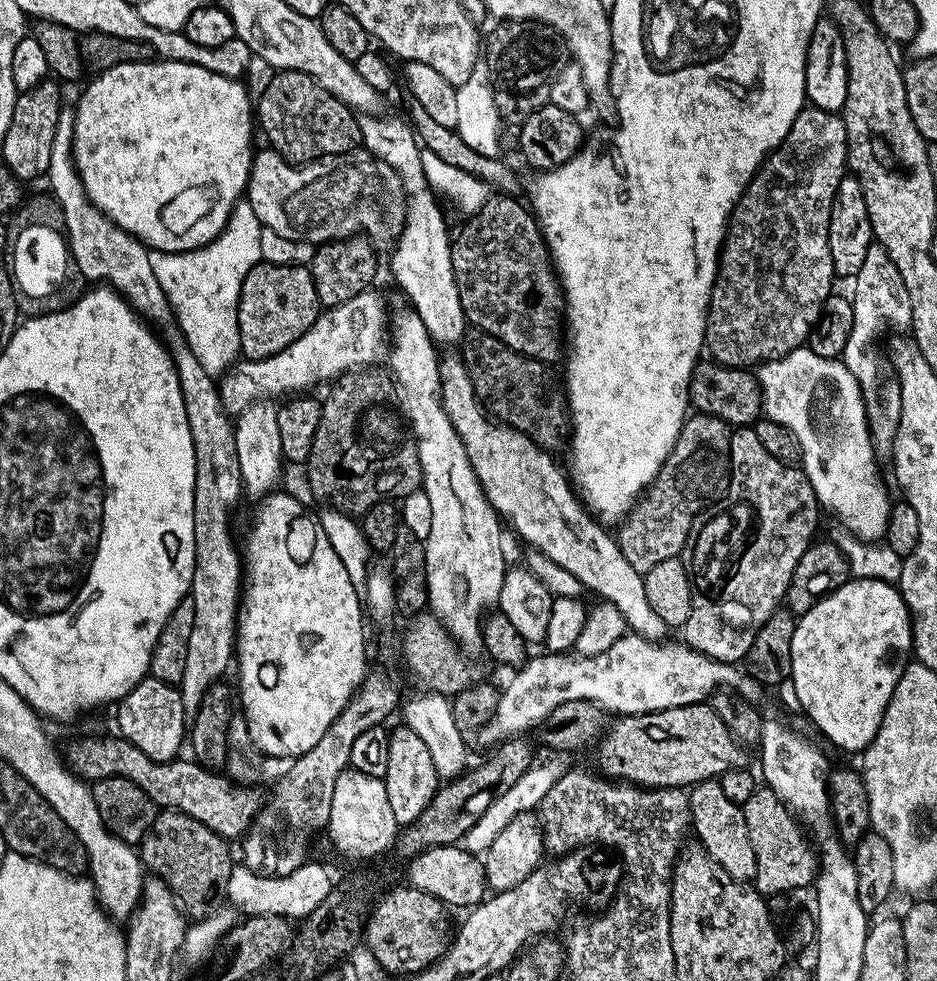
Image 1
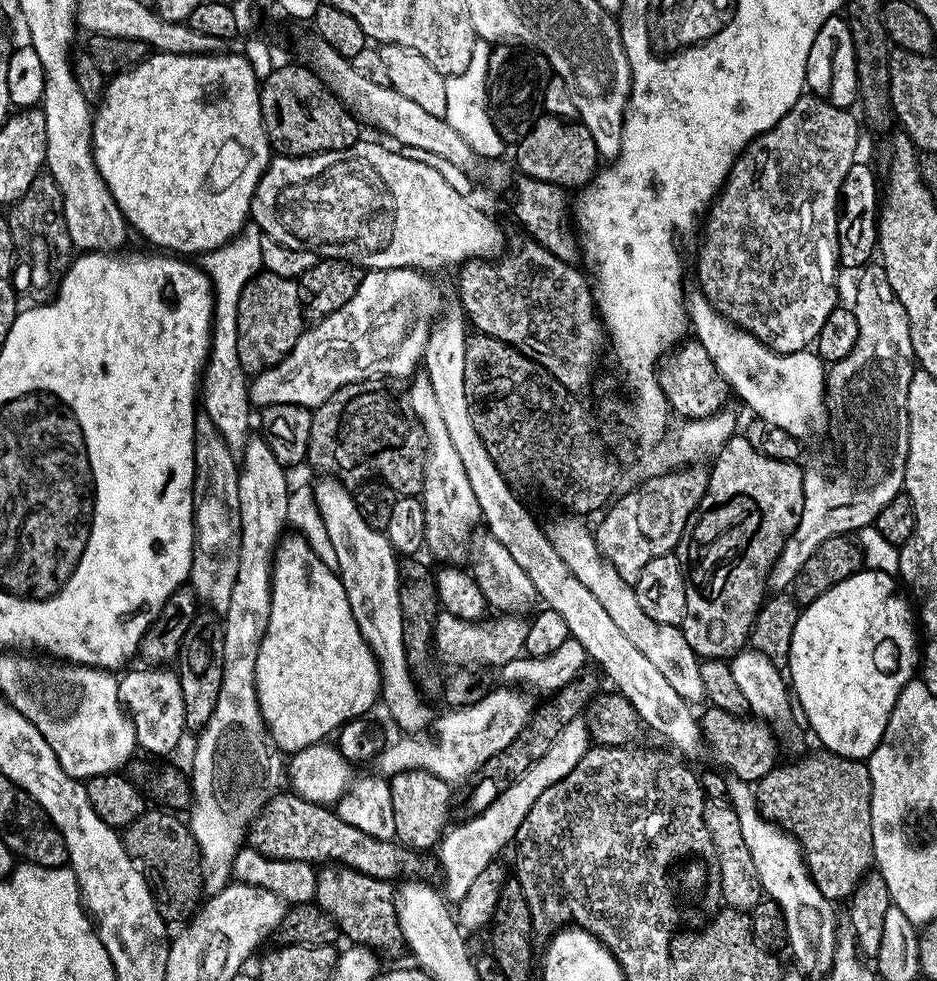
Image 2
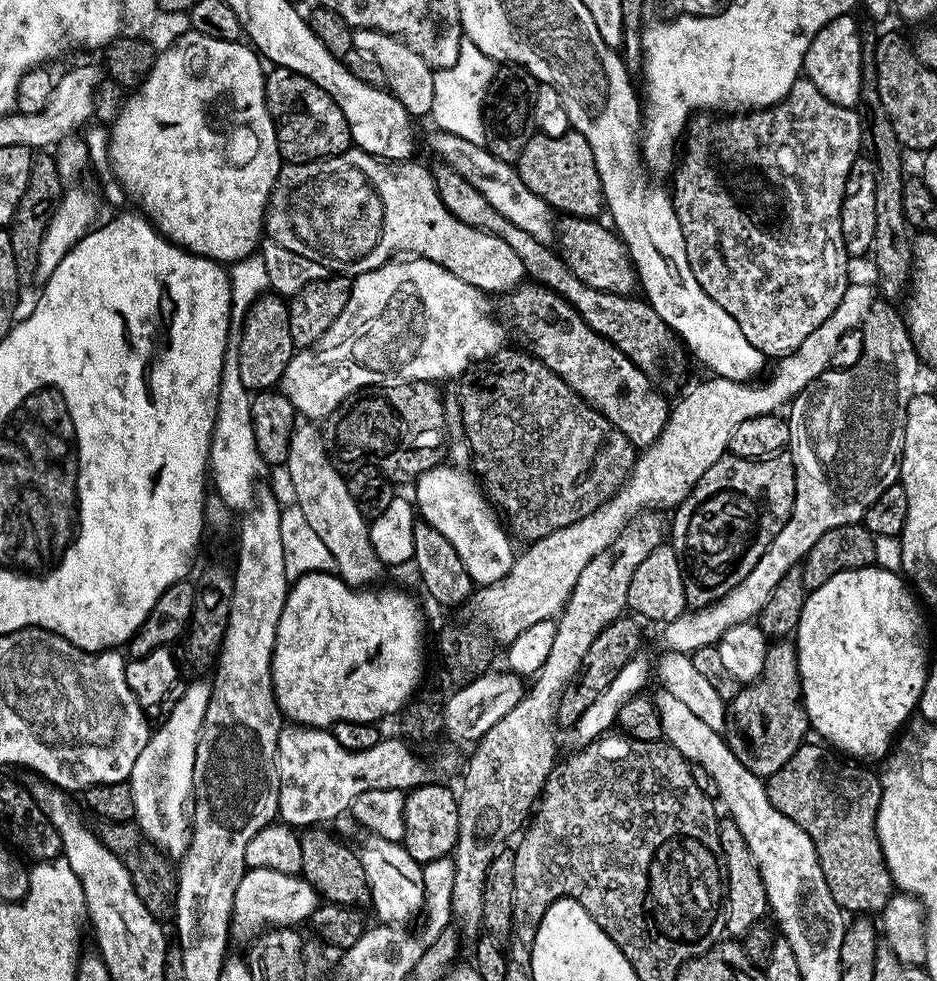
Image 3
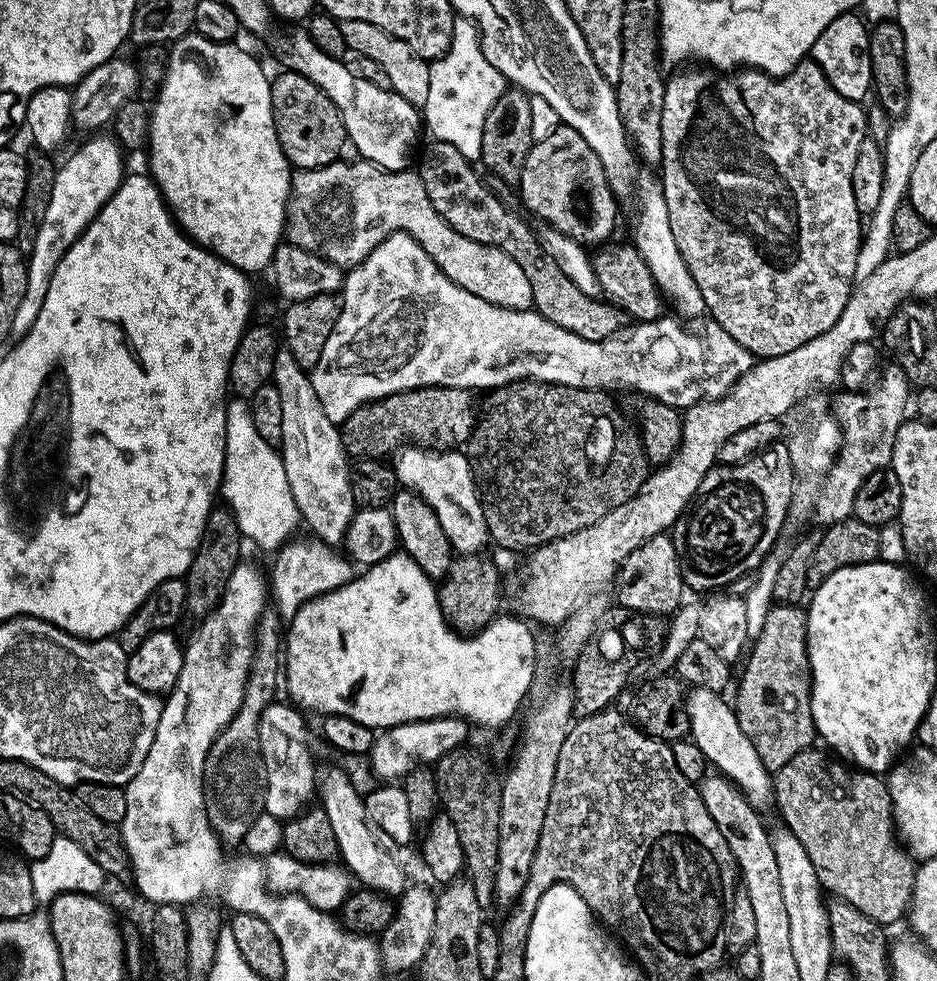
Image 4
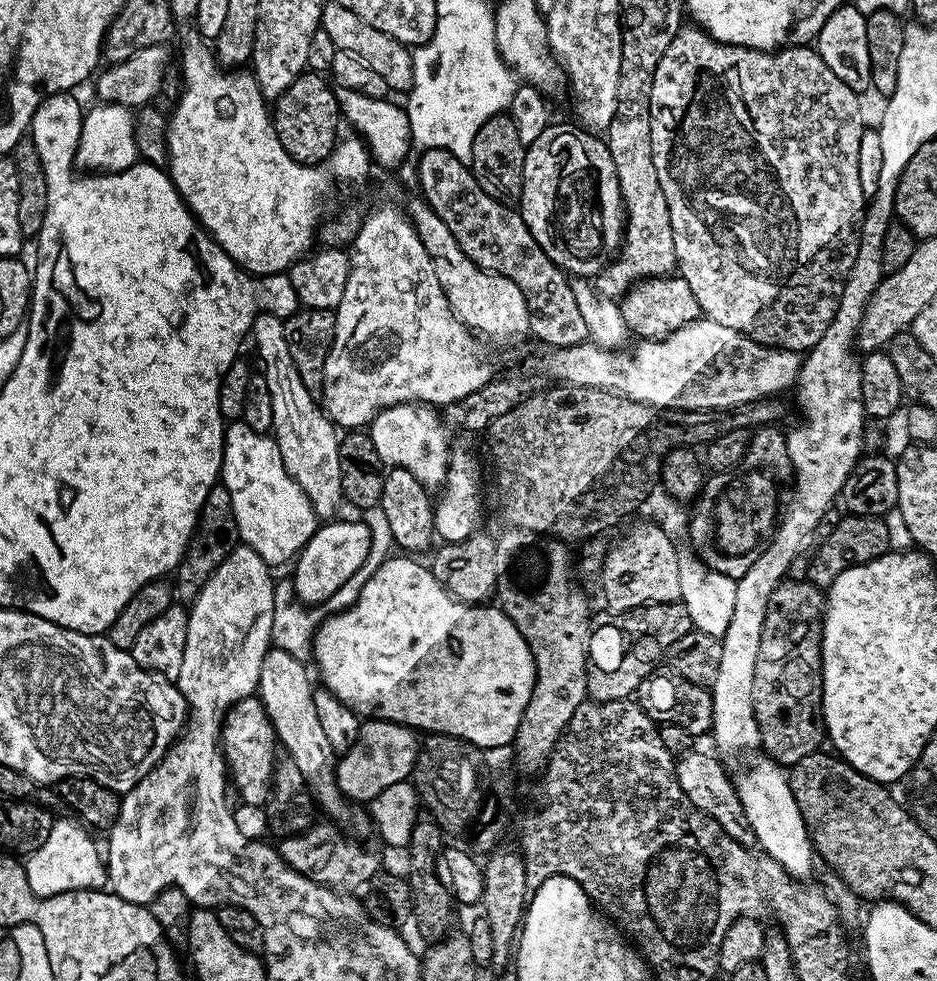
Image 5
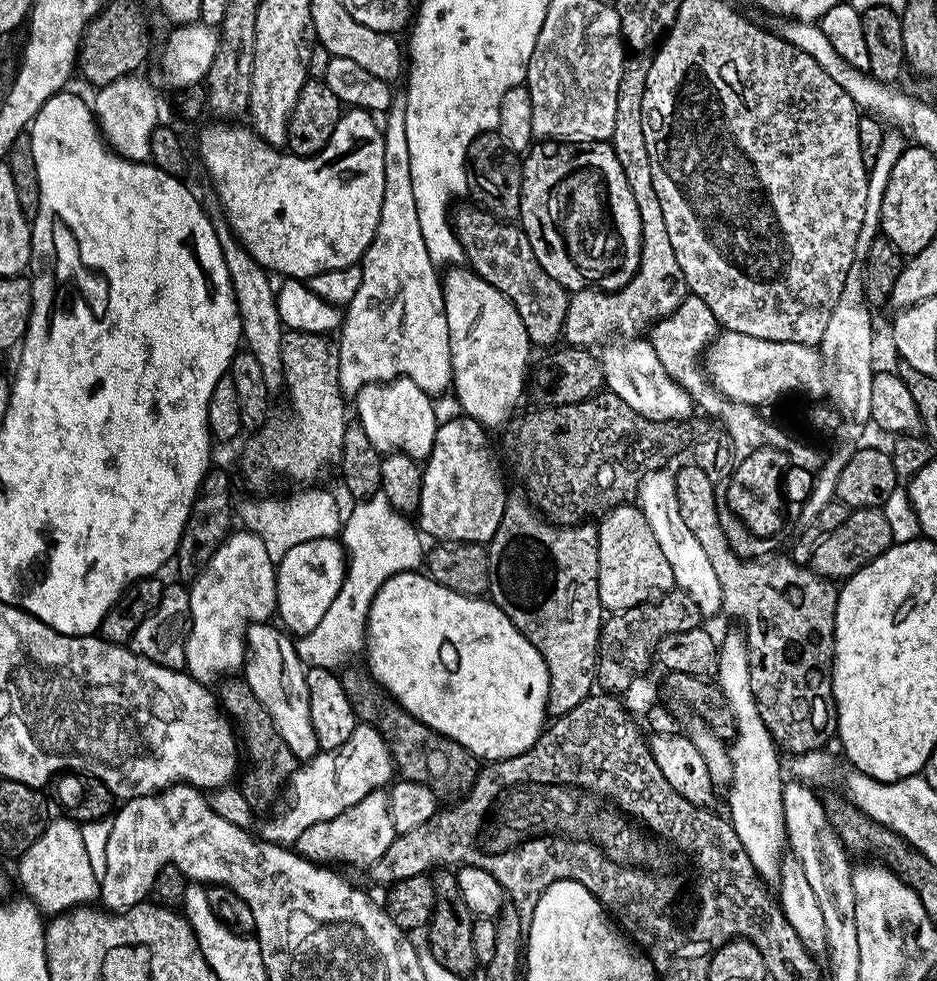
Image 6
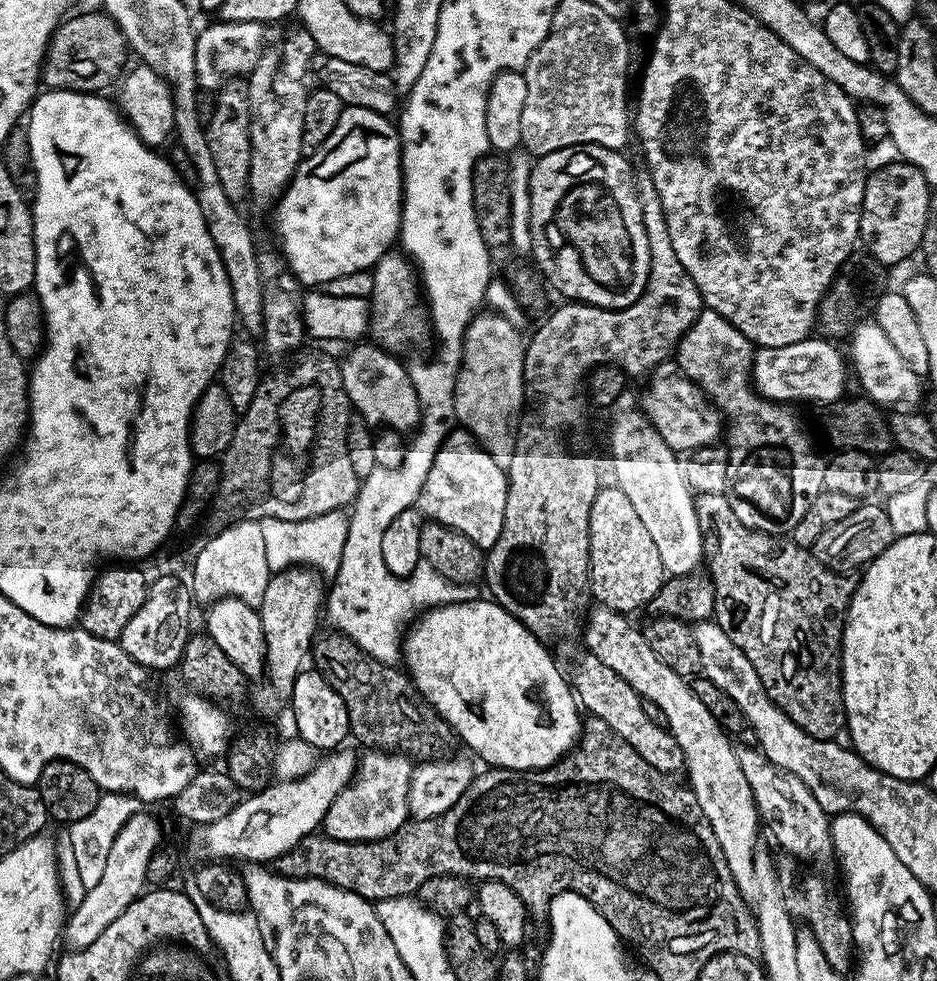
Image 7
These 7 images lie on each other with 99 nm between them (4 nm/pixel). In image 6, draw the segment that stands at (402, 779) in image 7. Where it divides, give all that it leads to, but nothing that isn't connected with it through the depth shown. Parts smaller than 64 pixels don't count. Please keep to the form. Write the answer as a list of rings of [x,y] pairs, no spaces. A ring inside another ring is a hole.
[[[381,790],[368,794],[337,817],[310,826],[296,840],[294,848],[313,864],[353,864],[356,868],[368,870],[374,862],[378,862],[378,858],[382,858],[382,854],[386,854],[386,850],[390,850],[390,842],[394,842],[396,835],[398,833],[394,826],[394,818],[390,816],[388,794],[387,791]]]

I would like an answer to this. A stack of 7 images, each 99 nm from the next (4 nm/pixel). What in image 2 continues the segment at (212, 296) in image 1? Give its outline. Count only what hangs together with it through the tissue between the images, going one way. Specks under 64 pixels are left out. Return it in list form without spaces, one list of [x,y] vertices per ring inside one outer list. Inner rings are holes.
[[[249,222],[230,243],[223,244],[212,252],[205,252],[202,256],[202,267],[212,281],[214,293],[212,346],[208,349],[208,363],[204,366],[202,377],[202,406],[234,454],[243,453],[244,446],[250,439],[248,427],[254,424],[254,405],[248,399],[250,377],[238,362],[238,298],[242,298],[246,282],[250,282],[250,278],[261,271],[261,235],[259,226],[255,222]]]

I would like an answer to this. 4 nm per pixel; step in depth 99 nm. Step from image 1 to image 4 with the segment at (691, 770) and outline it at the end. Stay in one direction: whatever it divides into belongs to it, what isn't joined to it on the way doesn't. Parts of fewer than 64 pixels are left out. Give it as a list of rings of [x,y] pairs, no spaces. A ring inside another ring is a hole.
[[[773,603],[766,614],[765,626],[750,644],[744,664],[744,677],[736,688],[734,711],[742,734],[758,750],[758,758],[768,767],[769,773],[776,773],[794,754],[809,751],[812,740],[817,739],[814,718],[812,717],[812,671],[808,661],[808,614],[803,607],[795,604]]]

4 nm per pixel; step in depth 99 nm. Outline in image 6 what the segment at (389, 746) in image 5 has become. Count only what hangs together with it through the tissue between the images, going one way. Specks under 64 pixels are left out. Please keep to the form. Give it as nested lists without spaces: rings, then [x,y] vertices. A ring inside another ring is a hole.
[[[363,722],[334,751],[318,752],[297,767],[282,794],[284,808],[275,819],[260,826],[259,837],[272,844],[295,845],[296,840],[318,822],[329,821],[372,792],[381,791],[395,777],[395,764],[387,740],[376,728]]]

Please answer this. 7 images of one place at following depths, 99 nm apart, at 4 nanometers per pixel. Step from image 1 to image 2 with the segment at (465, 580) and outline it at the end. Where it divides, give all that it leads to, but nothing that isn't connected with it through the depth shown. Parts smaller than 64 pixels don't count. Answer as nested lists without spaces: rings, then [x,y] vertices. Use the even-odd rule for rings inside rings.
[[[425,374],[411,377],[412,385],[406,395],[407,407],[420,419],[424,428],[424,438],[428,449],[428,457],[424,463],[424,542],[427,551],[432,551],[440,562],[460,562],[468,552],[468,539],[472,536],[476,524],[481,523],[478,498],[474,498],[474,490],[470,486],[470,478],[466,478],[466,466],[462,466],[462,458],[458,458],[458,450],[454,450],[454,442],[450,442],[450,434],[446,431],[446,422],[442,422],[442,409],[438,407],[438,397],[434,394],[434,386]]]

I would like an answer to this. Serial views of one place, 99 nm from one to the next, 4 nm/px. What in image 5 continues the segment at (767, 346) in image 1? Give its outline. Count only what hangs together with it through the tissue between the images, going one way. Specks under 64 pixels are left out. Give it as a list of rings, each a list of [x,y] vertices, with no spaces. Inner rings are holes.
[[[699,26],[681,27],[677,32],[674,42],[666,46],[666,54],[662,54],[662,62],[658,62],[658,70],[654,70],[654,86],[650,86],[650,142],[652,143],[652,161],[654,170],[658,170],[658,186],[662,186],[662,194],[666,194],[666,206],[670,206],[670,226],[674,230],[674,254],[676,255],[676,266],[678,274],[694,290],[694,298],[698,298],[698,306],[701,313],[707,319],[714,322],[722,322],[722,326],[730,326],[730,330],[738,330],[743,336],[748,336],[752,340],[757,340],[759,344],[766,344],[769,348],[786,348],[789,352],[804,354],[812,349],[830,326],[831,319],[834,318],[838,310],[839,298],[843,293],[844,280],[848,277],[848,272],[854,266],[855,256],[858,254],[861,224],[864,220],[866,209],[866,197],[862,194],[862,182],[858,182],[858,142],[862,142],[862,134],[866,127],[864,116],[860,113],[861,97],[822,58],[816,53],[812,46],[789,46],[774,52],[763,52],[757,48],[747,48],[746,46],[734,46],[733,44],[723,44],[714,37],[709,36],[703,28]]]

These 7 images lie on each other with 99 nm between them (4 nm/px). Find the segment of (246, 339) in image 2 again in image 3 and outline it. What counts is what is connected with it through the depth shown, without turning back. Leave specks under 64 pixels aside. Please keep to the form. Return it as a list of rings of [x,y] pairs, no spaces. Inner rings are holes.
[[[265,294],[258,297],[250,306],[240,333],[242,334],[242,342],[238,346],[238,370],[242,373],[242,386],[246,386],[249,392],[253,394],[275,389],[284,376],[284,371],[294,351],[294,345],[290,338],[290,318],[288,317],[287,303],[275,294]]]

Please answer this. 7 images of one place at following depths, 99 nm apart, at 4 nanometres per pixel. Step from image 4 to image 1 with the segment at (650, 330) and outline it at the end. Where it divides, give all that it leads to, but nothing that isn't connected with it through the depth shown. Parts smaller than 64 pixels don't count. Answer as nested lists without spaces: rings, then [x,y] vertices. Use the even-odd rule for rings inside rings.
[[[365,290],[362,294],[358,294],[354,298],[350,298],[350,302],[342,302],[336,308],[329,308],[321,311],[320,316],[314,322],[314,326],[310,330],[306,330],[306,334],[302,334],[302,338],[298,338],[286,350],[282,350],[278,354],[274,354],[270,358],[262,358],[261,360],[244,360],[237,363],[219,381],[220,402],[225,412],[229,416],[235,418],[240,415],[242,410],[246,410],[251,404],[265,398],[283,397],[285,394],[300,394],[305,390],[312,390],[319,380],[335,381],[346,372],[355,372],[357,370],[367,369],[369,366],[376,364],[387,357],[390,348],[386,343],[386,333],[390,328],[390,312],[384,309],[384,300],[376,293],[376,290]]]

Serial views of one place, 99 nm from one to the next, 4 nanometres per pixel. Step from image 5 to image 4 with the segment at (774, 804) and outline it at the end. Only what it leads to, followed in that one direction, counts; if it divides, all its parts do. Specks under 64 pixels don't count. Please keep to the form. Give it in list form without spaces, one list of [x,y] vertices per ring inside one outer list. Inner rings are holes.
[[[692,688],[687,693],[688,726],[690,739],[701,750],[707,763],[719,775],[728,777],[741,792],[747,796],[754,806],[761,806],[773,799],[774,780],[768,767],[758,758],[758,750],[742,734],[742,726],[738,726],[738,718],[733,705],[724,701],[725,697],[718,692],[711,692],[705,688]]]

